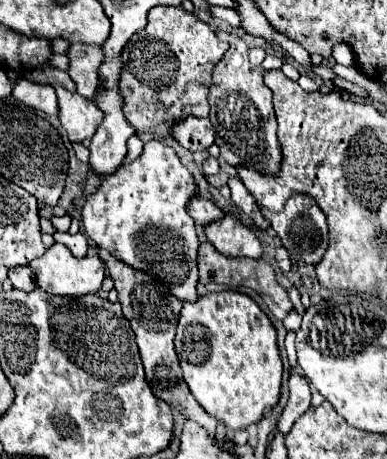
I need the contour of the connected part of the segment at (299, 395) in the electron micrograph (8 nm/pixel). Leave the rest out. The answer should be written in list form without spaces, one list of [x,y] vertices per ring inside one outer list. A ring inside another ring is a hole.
[[[291,373],[291,377],[289,377],[289,403],[279,417],[279,431],[289,433],[291,425],[309,409],[309,403],[311,403],[309,381],[299,373]]]

